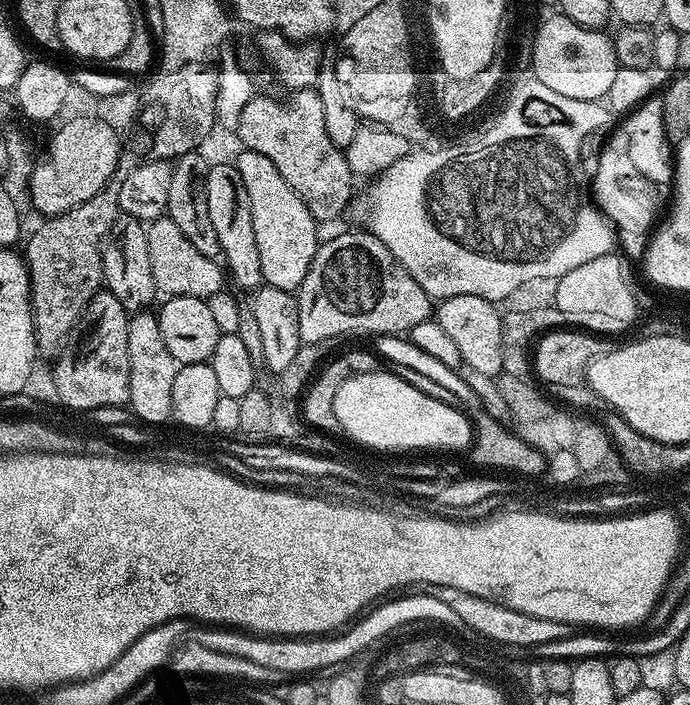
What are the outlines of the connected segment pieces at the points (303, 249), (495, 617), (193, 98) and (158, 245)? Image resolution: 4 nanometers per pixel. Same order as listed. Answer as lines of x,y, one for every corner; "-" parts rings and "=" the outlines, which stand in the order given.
243,150
234,163
238,174
242,174
242,183
246,185
250,214
254,214
254,239
258,241
258,259
262,262
264,284
295,293
306,278
306,270
310,270
310,262
314,262
318,223
302,198
290,188
265,155
=
410,582
406,586
394,586
388,588
386,594
382,594
379,603
394,602
398,598
438,598
438,602
446,602
454,614
458,614
460,624
470,630
478,630
486,638
492,639
500,646
513,644
516,648
528,648
535,650
539,644
549,644
555,640
565,640
573,635
573,625
563,624
557,620
546,618
534,618
530,614
522,614
518,610
508,608
505,604
498,604
495,600
484,600
474,594
466,594
466,590
454,590
454,586
438,586
434,582
=
198,63
182,66
173,72
157,71
157,76
153,78
146,89
146,99
144,101
144,109
136,116
135,124
132,125
130,131
123,137
122,147
120,150
120,157
118,158
118,166
114,170
114,174
106,182
106,186
102,190
98,190
98,194
94,194
94,198
89,198
88,201
82,202
82,206
74,206
74,210
66,210
66,214
58,214
57,216
49,216
43,221
44,225
41,228
36,228
32,232
32,237
28,240
28,245
22,248
22,255
25,264
28,265
28,277
30,278
30,286
32,287
32,321
34,322
34,330
36,331
36,351
41,357
49,356
55,357
57,353
65,347
64,344
68,340
68,335
72,332
72,327
76,323
81,323
82,317
85,315
86,309
90,301
96,297
97,292
101,291
104,284
103,276
103,254
105,243
112,235
112,228
115,226
117,220
121,218
120,211
120,191
122,190
122,182
126,182
126,174
133,172
138,166
142,166
146,162
154,162
155,160
166,160
169,162
175,161
176,157
186,154
187,152
197,151
199,144
207,136
211,136
214,129
217,127
216,123
216,99
220,93
220,74
219,71
207,63
=
165,214
147,225
150,267
157,293
169,296
210,297
225,291
226,272
219,259
202,254

